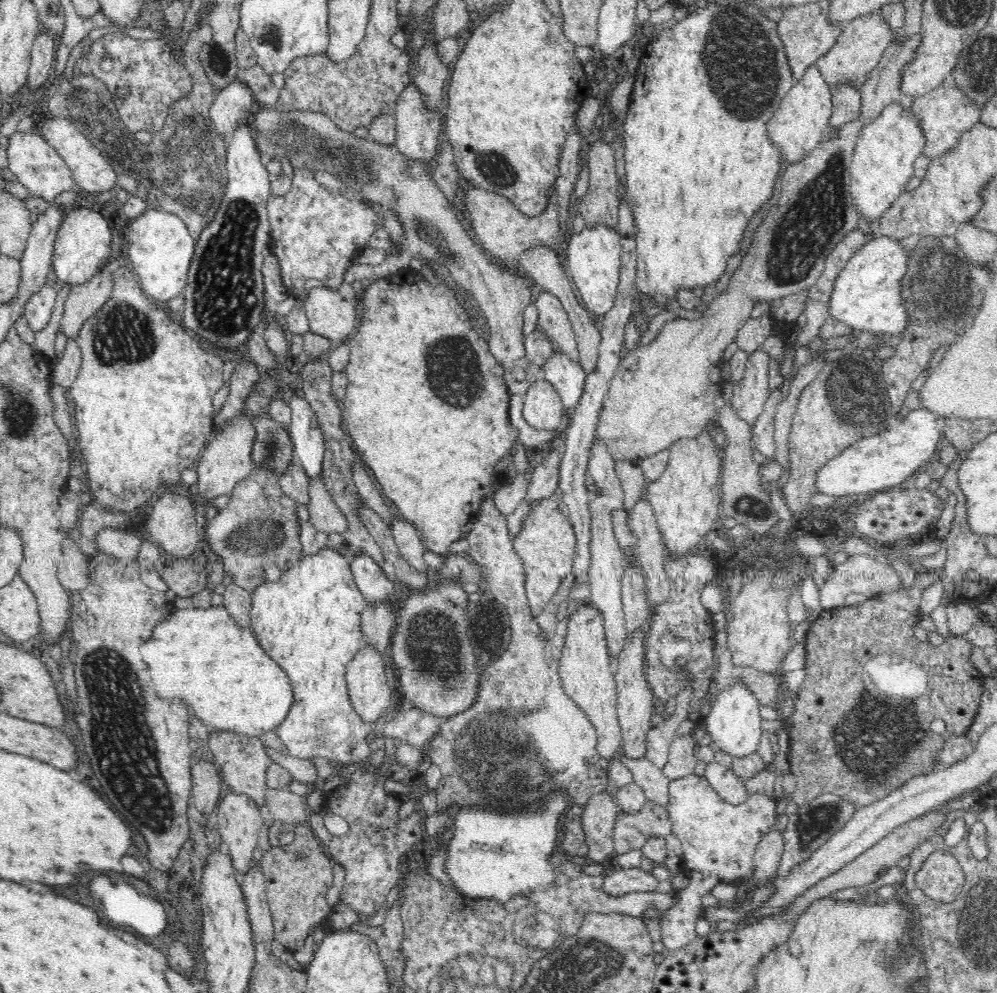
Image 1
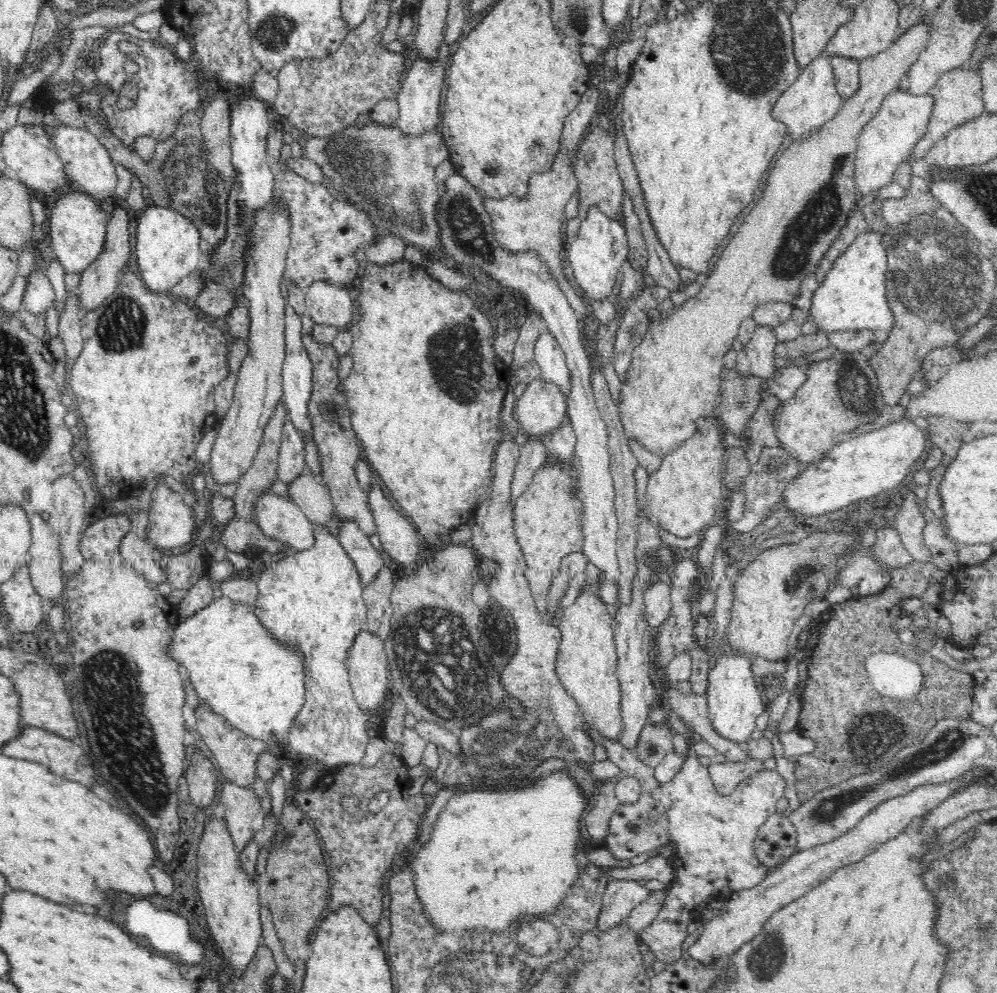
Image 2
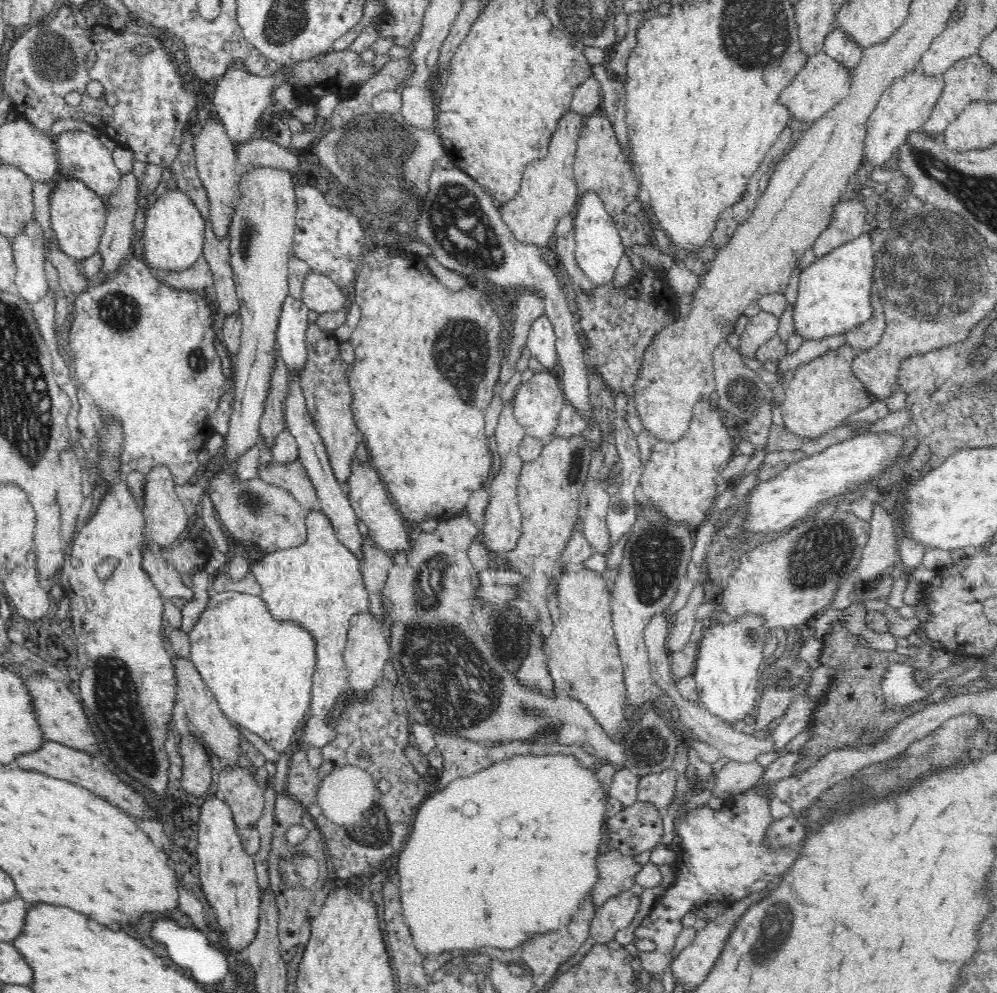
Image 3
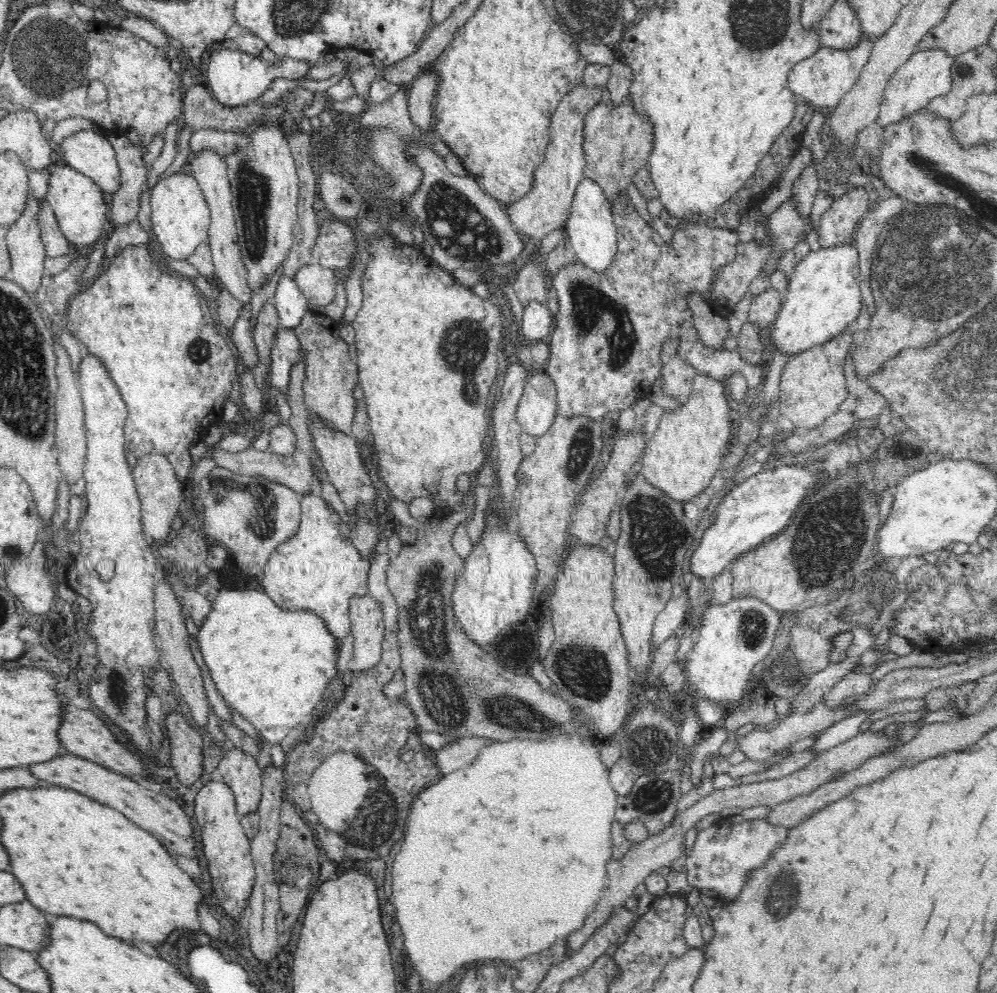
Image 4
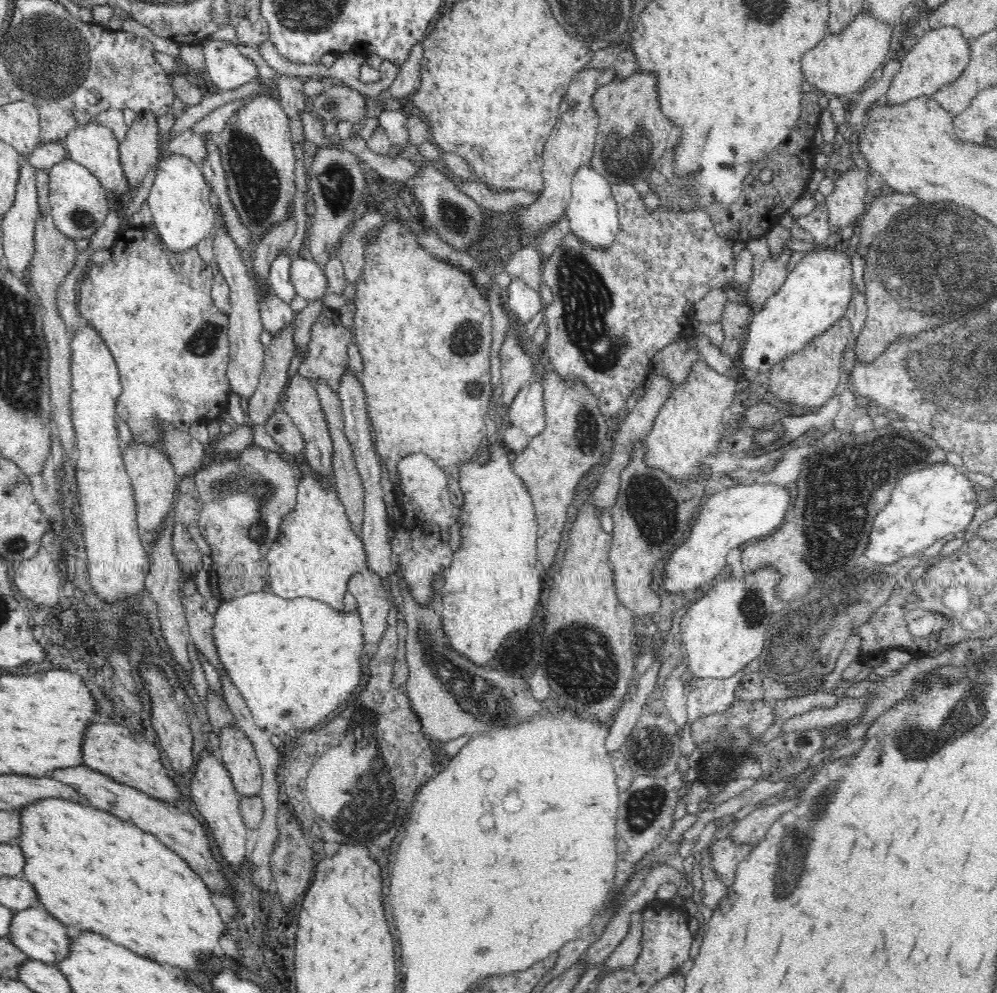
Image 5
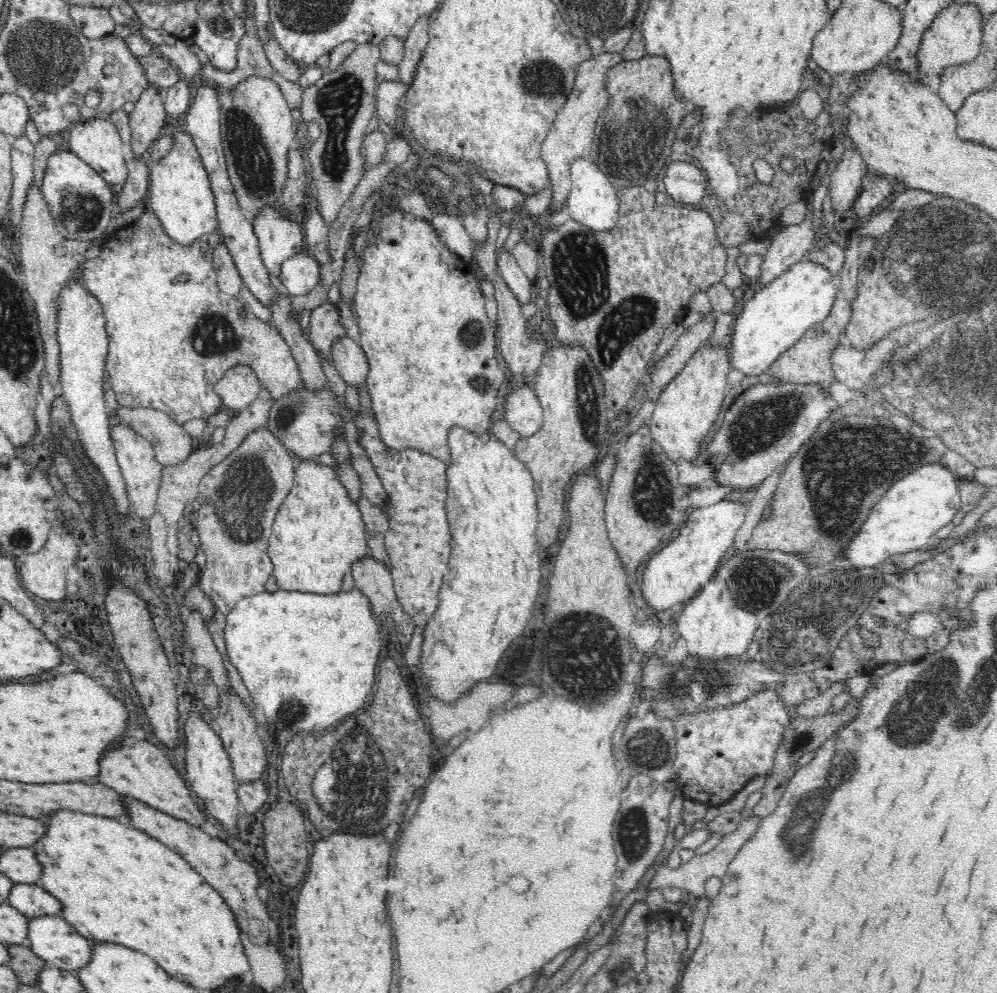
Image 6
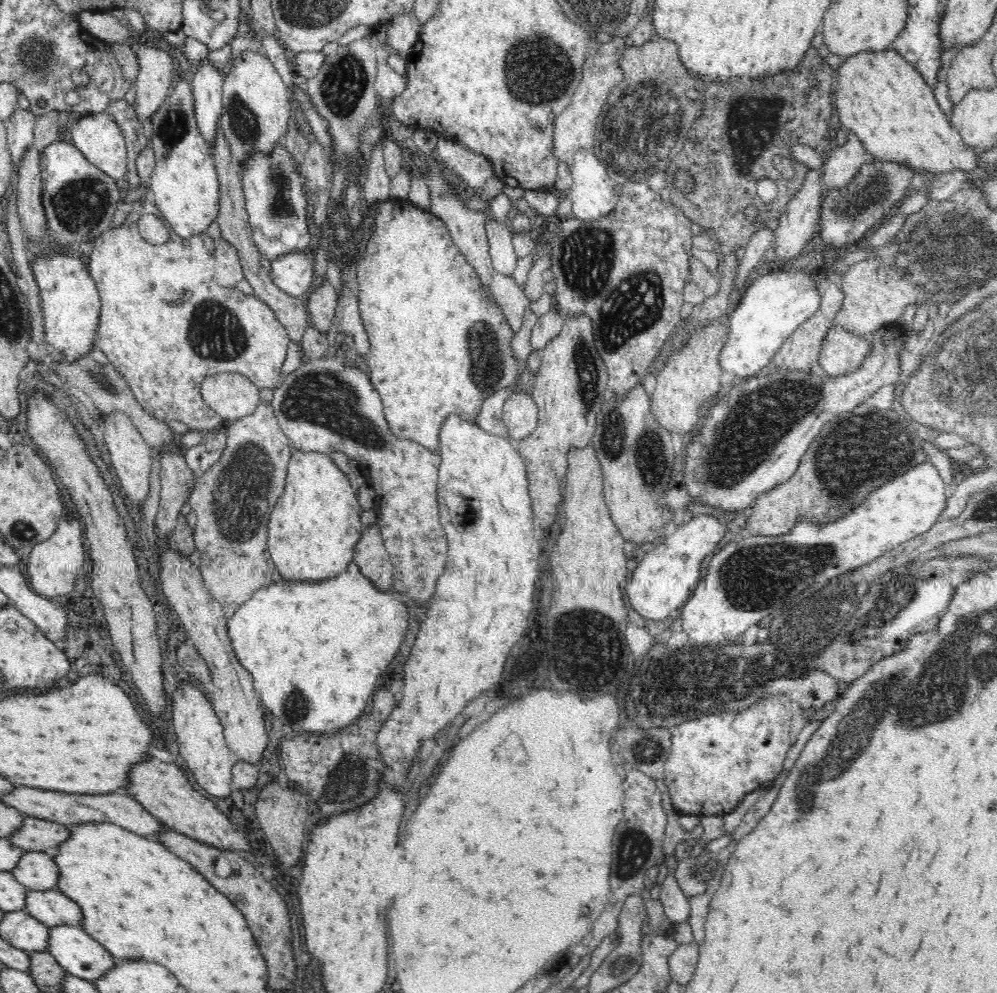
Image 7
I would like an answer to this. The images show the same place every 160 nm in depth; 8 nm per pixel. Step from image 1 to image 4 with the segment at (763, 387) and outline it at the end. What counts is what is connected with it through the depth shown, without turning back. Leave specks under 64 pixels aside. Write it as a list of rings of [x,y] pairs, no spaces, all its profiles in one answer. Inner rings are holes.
[[[770,287],[764,291],[764,294],[752,299],[747,322],[758,327],[766,334],[780,312],[781,302],[780,294]]]

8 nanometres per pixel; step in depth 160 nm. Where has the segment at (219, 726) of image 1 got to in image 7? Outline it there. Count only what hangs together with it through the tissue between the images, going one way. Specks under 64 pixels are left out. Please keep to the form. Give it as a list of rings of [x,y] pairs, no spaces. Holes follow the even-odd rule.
[[[347,570],[338,576],[317,583],[290,582],[283,580],[279,583],[272,583],[257,590],[250,600],[238,606],[236,612],[227,619],[227,633],[234,650],[238,663],[250,672],[252,685],[258,695],[258,699],[267,709],[271,718],[281,718],[285,723],[289,723],[294,730],[305,730],[306,733],[324,733],[328,730],[340,729],[352,723],[358,716],[361,716],[370,703],[372,695],[378,687],[380,674],[387,670],[388,665],[394,660],[394,656],[399,651],[400,644],[404,640],[404,634],[408,632],[408,608],[400,600],[392,598],[392,592],[382,593],[378,591],[360,571],[350,574]]]

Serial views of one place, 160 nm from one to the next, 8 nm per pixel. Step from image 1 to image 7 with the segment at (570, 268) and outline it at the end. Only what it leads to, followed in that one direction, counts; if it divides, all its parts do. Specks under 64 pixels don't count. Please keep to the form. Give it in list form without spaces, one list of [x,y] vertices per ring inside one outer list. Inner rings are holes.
[[[579,151],[570,168],[572,186],[566,195],[572,201],[572,215],[594,222],[612,214],[617,203],[615,187],[606,168],[591,151]]]

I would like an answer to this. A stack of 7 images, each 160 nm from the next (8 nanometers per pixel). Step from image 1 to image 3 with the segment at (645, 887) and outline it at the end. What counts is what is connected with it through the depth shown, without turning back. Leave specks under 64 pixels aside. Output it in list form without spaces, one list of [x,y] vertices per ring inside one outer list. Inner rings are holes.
[[[622,890],[613,897],[608,897],[604,904],[600,904],[600,908],[596,911],[596,916],[592,919],[589,930],[589,937],[585,941],[585,945],[580,947],[580,950],[567,962],[564,963],[558,970],[564,972],[576,964],[584,952],[598,942],[610,942],[614,939],[614,935],[618,930],[626,928],[633,919],[636,918],[636,913],[640,908],[640,897],[634,892]]]

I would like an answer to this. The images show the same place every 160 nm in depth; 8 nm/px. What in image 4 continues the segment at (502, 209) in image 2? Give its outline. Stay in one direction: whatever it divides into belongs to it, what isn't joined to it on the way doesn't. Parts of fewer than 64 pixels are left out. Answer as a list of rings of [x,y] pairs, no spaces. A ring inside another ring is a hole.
[[[580,84],[567,92],[556,106],[549,124],[549,141],[546,156],[535,170],[535,180],[530,192],[516,202],[504,205],[504,212],[516,232],[534,240],[542,240],[552,230],[564,228],[570,214],[576,189],[585,179],[586,167],[583,152],[584,119],[589,110],[598,104],[602,90],[599,87],[584,87]]]

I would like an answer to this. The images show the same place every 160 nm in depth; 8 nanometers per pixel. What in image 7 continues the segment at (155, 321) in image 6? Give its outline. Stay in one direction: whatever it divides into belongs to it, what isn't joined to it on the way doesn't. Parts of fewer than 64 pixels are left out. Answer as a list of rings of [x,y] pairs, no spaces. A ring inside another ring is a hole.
[[[144,198],[137,200],[132,205],[132,211],[128,214],[126,222],[119,227],[110,228],[106,232],[103,232],[100,239],[93,243],[89,257],[84,259],[88,274],[92,277],[92,280],[94,280],[101,300],[101,313],[97,330],[96,348],[106,355],[110,365],[122,375],[122,379],[124,379],[124,381],[128,383],[128,387],[132,389],[134,399],[136,399],[138,404],[140,404],[140,406],[152,416],[155,416],[158,419],[163,419],[164,421],[178,420],[178,422],[186,424],[189,430],[206,432],[219,429],[221,428],[223,418],[204,402],[200,387],[202,381],[218,373],[238,373],[247,376],[259,389],[267,388],[274,391],[283,385],[284,379],[287,375],[282,371],[282,365],[286,358],[288,343],[291,341],[290,337],[288,337],[288,333],[282,324],[280,324],[280,321],[276,319],[274,311],[272,311],[272,309],[258,297],[255,295],[245,296],[236,288],[224,288],[216,282],[208,282],[208,284],[200,286],[194,294],[184,296],[182,300],[176,300],[176,302],[172,302],[172,304],[166,304],[164,300],[154,300],[154,286],[150,284],[150,280],[148,280],[148,270],[146,270],[146,253],[148,244],[146,244],[146,242],[142,240],[142,236],[138,234],[138,218],[140,218],[142,214],[156,214],[156,216],[161,216],[161,213],[158,211],[155,203]]]

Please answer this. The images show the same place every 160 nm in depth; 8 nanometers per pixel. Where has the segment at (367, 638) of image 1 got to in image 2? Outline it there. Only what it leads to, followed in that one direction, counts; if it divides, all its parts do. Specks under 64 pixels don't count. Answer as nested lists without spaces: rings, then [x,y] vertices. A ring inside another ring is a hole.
[[[386,565],[380,569],[373,583],[363,587],[363,599],[367,609],[367,620],[363,630],[375,634],[384,642],[392,628],[393,606],[390,595],[395,578],[393,567]]]

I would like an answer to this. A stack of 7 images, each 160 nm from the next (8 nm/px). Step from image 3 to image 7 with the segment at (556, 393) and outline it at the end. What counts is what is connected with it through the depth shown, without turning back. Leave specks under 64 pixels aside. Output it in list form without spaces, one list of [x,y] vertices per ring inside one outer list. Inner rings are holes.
[[[528,389],[514,390],[503,404],[503,421],[506,423],[510,440],[523,440],[537,427],[539,410]]]

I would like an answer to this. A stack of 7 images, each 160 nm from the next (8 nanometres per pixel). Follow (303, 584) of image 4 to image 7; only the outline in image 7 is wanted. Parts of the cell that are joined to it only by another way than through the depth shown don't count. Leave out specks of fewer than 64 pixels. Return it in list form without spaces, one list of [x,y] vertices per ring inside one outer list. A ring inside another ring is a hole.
[[[292,450],[284,492],[268,522],[268,552],[283,580],[317,583],[345,572],[363,535],[361,507],[348,477],[328,455]]]

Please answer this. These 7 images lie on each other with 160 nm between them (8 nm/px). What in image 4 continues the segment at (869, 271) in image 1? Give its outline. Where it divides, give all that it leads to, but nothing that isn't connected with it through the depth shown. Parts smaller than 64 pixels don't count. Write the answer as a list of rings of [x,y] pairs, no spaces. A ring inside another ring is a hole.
[[[853,243],[810,251],[791,274],[788,294],[773,322],[774,334],[773,339],[768,339],[767,354],[779,350],[795,355],[844,334],[862,308],[859,272],[859,252]]]

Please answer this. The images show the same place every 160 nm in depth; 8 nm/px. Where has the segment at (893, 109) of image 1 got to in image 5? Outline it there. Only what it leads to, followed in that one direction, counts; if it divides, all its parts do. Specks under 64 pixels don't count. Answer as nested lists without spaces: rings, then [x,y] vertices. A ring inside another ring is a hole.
[[[956,27],[930,29],[917,40],[901,62],[901,66],[893,76],[886,92],[886,104],[895,105],[919,96],[928,97],[936,94],[936,91],[948,83],[954,82],[962,74],[968,64],[968,58],[970,58],[970,47],[966,43],[966,39],[962,37],[960,29]]]

